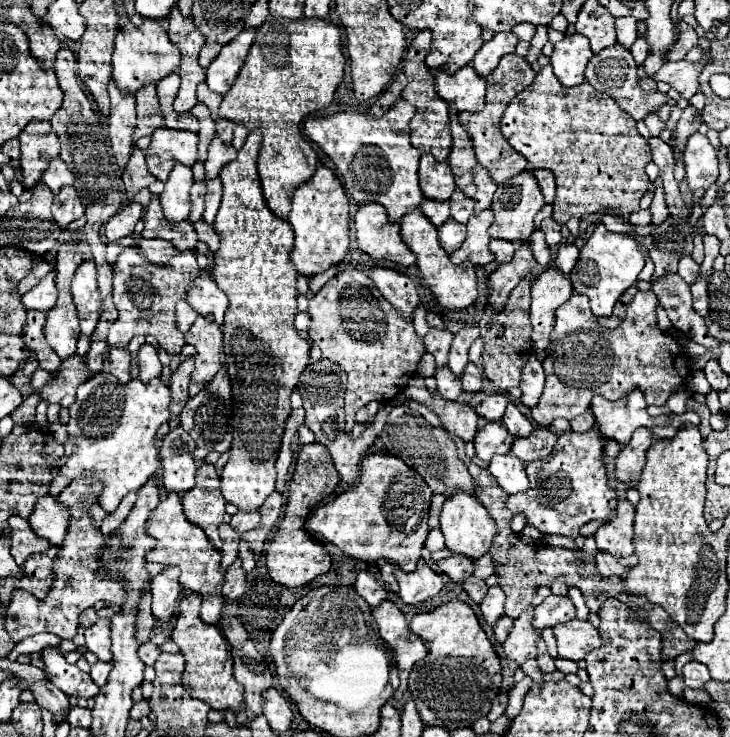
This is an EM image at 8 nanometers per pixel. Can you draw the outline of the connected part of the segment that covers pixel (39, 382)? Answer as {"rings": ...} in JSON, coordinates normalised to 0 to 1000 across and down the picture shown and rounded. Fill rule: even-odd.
{"rings":[[[104,480],[93,488],[85,488],[82,502],[77,507],[52,499],[44,507],[41,521],[44,521],[47,532],[55,535],[58,543],[93,554],[104,540],[104,526],[112,518],[118,518],[123,510],[126,510],[126,505],[118,499],[115,486]]]}

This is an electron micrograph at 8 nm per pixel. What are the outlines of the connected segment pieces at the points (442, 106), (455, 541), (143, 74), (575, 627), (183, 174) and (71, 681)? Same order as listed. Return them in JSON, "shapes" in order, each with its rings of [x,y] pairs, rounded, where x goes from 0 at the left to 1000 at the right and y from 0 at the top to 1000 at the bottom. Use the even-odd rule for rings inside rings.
{"shapes":[[[[581,90],[581,95],[570,95],[570,100],[556,100],[556,103],[559,103],[559,114],[551,122],[551,133],[570,147],[570,155],[562,166],[564,198],[570,198],[578,206],[589,206],[600,220],[608,220],[619,201],[616,168],[614,168],[614,141],[597,128],[595,103],[586,90]],[[605,198],[611,198],[611,201],[605,201]]],[[[627,668],[616,678],[608,681],[608,689],[605,689],[605,697],[603,697],[603,719],[611,730],[611,744],[619,752],[630,752],[630,754],[655,760],[658,754],[663,754],[668,749],[674,730],[679,725],[679,711],[666,697],[666,689],[649,673]]],[[[197,27],[195,35],[175,35],[173,41],[164,41],[159,49],[159,68],[156,68],[156,111],[164,117],[167,128],[186,128],[200,114],[211,114],[230,100],[241,98],[247,90],[247,71],[244,65],[230,54],[230,43],[225,38],[225,30],[214,27]]],[[[781,841],[759,849],[759,866],[764,874],[764,890],[778,896],[800,896],[800,890],[819,879],[825,866],[808,844]]],[[[241,223],[236,228],[236,233],[233,233],[233,242],[227,244],[225,261],[216,266],[222,288],[225,288],[225,296],[230,301],[244,304],[244,301],[258,296],[258,288],[260,288],[258,261],[260,261],[263,250],[266,250],[263,228]]],[[[60,879],[58,893],[63,901],[66,923],[77,928],[90,944],[129,947],[134,942],[137,934],[126,925],[126,920],[118,912],[112,912],[107,904],[93,901],[77,879]]]]}

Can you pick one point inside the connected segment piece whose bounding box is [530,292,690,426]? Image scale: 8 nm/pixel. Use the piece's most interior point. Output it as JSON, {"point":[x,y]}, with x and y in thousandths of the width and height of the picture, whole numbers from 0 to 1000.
{"point":[799,487]}

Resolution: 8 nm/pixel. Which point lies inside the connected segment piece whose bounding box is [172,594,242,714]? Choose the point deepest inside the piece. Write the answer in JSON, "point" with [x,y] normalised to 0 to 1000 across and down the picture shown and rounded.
{"point":[285,917]}

